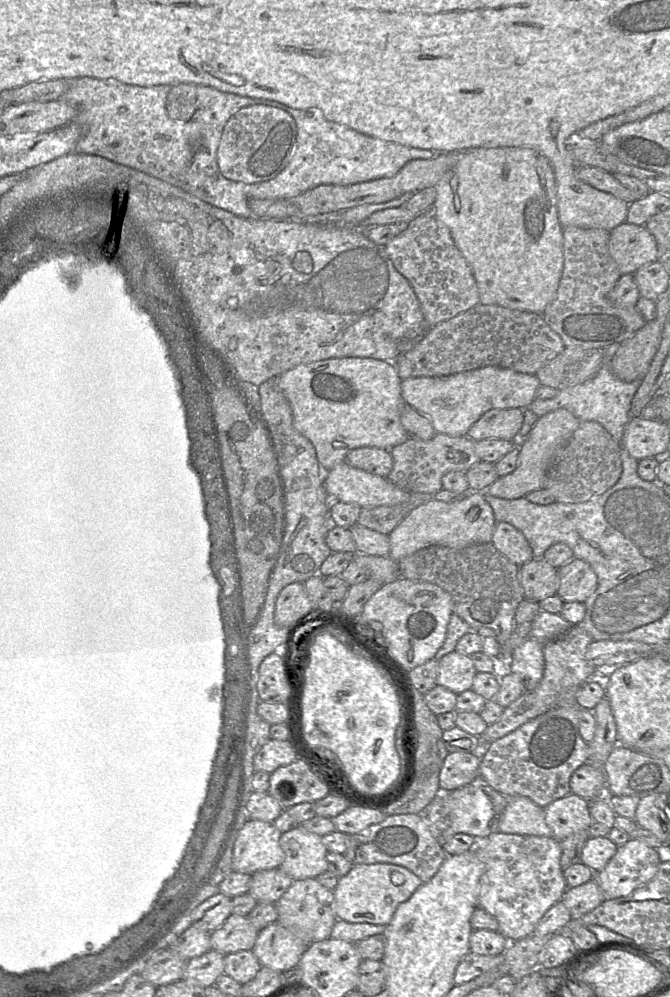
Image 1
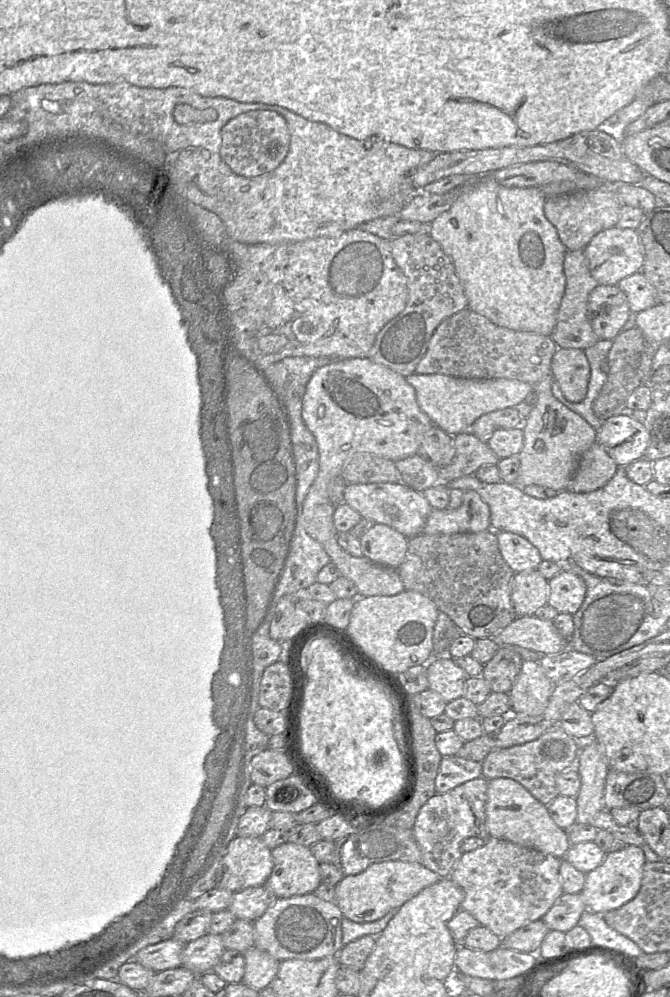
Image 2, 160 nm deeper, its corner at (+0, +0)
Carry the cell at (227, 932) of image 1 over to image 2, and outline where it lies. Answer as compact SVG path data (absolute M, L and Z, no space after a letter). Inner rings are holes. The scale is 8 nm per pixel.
M207 934L185 945L181 967L201 976L213 971L225 951L221 935Z

